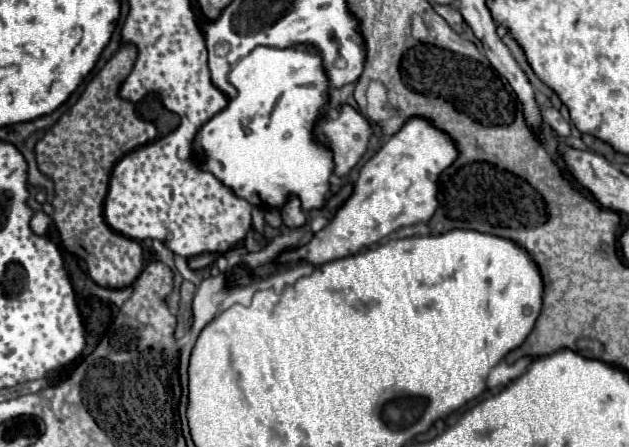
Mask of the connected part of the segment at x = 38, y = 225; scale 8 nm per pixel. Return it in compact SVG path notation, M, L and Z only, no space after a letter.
M37 212L31 220L31 230L35 234L47 234L49 228L51 228L51 218L45 212Z

